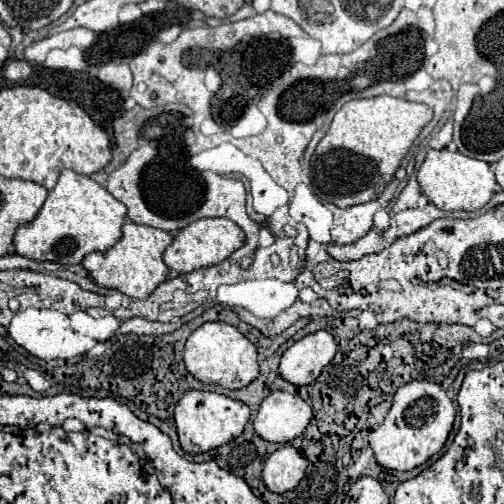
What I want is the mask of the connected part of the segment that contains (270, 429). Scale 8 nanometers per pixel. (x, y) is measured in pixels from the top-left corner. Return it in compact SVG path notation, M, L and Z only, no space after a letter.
M274 391L262 401L254 417L254 431L266 441L288 443L306 431L310 419L312 407L302 397Z

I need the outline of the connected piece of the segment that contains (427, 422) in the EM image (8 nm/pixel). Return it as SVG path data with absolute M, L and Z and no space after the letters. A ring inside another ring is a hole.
M412 381L402 385L394 395L392 409L388 411L384 423L368 437L378 465L394 471L412 471L414 467L420 467L444 447L452 431L454 415L454 403L448 399L442 385L432 381Z

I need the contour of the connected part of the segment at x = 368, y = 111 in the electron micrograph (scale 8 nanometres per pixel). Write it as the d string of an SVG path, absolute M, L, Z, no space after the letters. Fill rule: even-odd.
M390 95L348 101L336 113L328 133L322 137L312 157L328 153L328 149L352 149L352 153L360 153L360 157L376 161L376 173L380 173L380 181L392 181L396 169L400 167L400 161L406 157L414 139L424 129L424 125L430 123L430 119L432 119L430 107Z

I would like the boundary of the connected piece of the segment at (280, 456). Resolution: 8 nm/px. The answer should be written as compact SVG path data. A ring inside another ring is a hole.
M284 445L264 461L262 481L272 493L286 493L302 481L306 467L304 453L292 445Z

